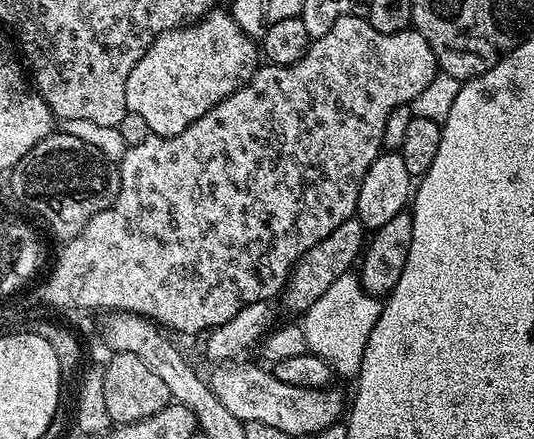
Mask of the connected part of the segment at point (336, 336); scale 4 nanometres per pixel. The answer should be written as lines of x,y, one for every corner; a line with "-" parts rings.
357,273
340,276
340,280
335,280
324,296
320,296
320,300
316,300
316,304
312,304
312,308
301,315
305,349
323,358
335,375
343,374
350,380
357,379
368,336
372,336
372,328
376,328
381,311
382,302
364,289

